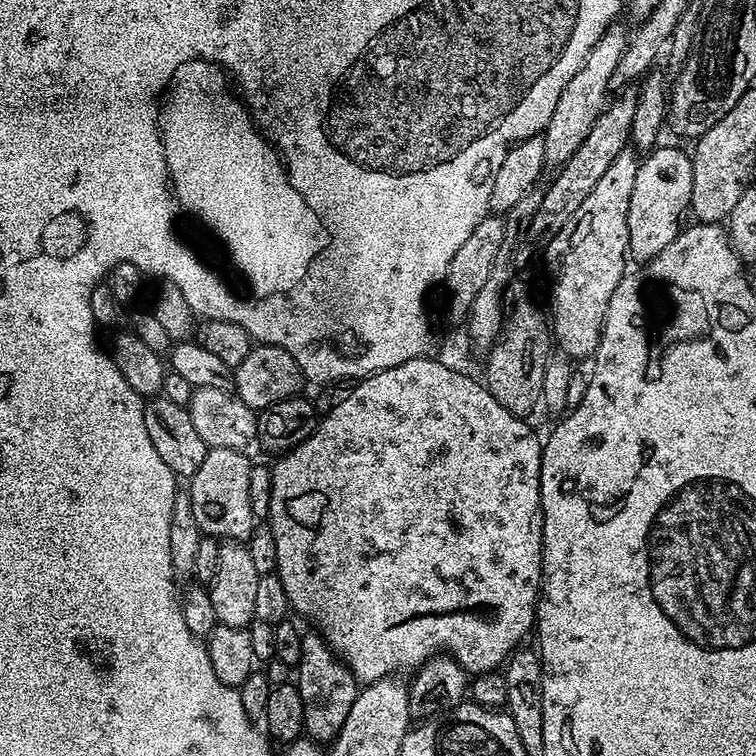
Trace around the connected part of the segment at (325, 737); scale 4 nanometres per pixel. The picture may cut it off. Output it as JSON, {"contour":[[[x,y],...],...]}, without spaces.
{"contour":[[[305,631],[302,635],[302,658],[298,665],[300,673],[294,676],[294,683],[302,694],[305,733],[311,739],[331,742],[342,730],[346,714],[350,714],[350,706],[354,706],[358,682],[319,631],[311,631]]]}

